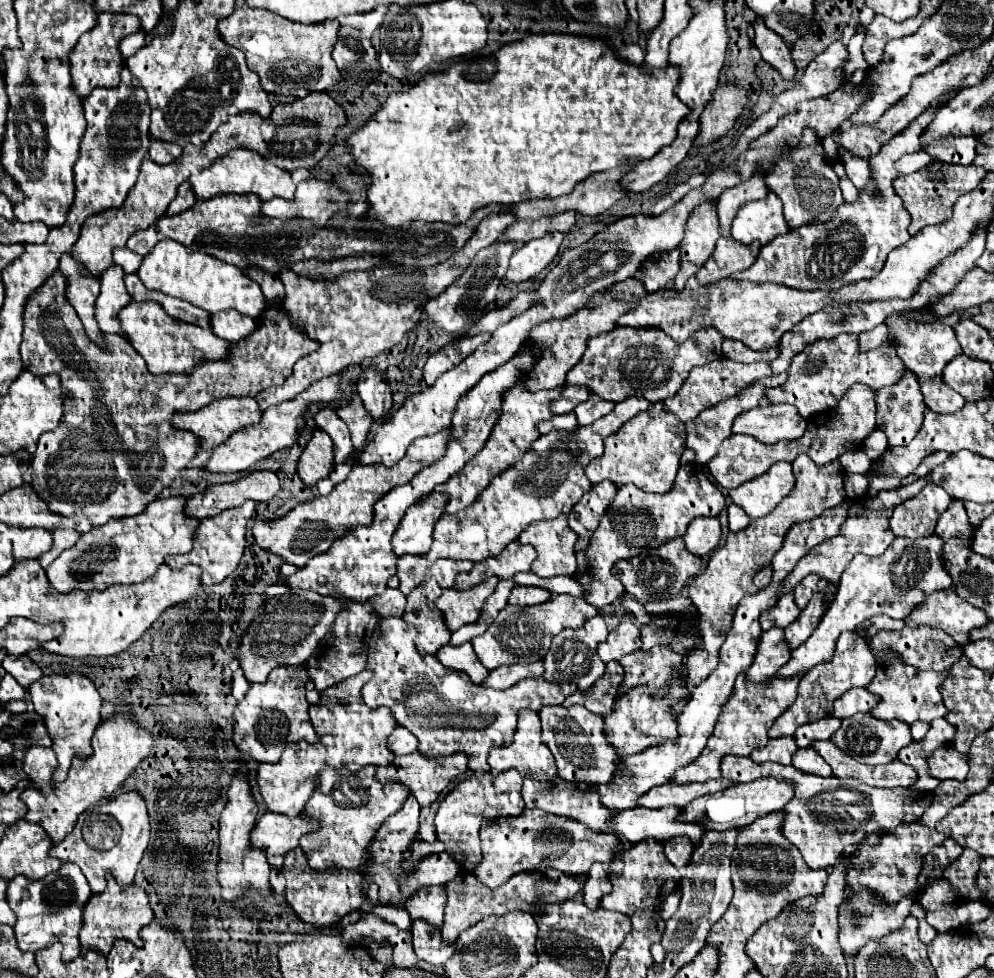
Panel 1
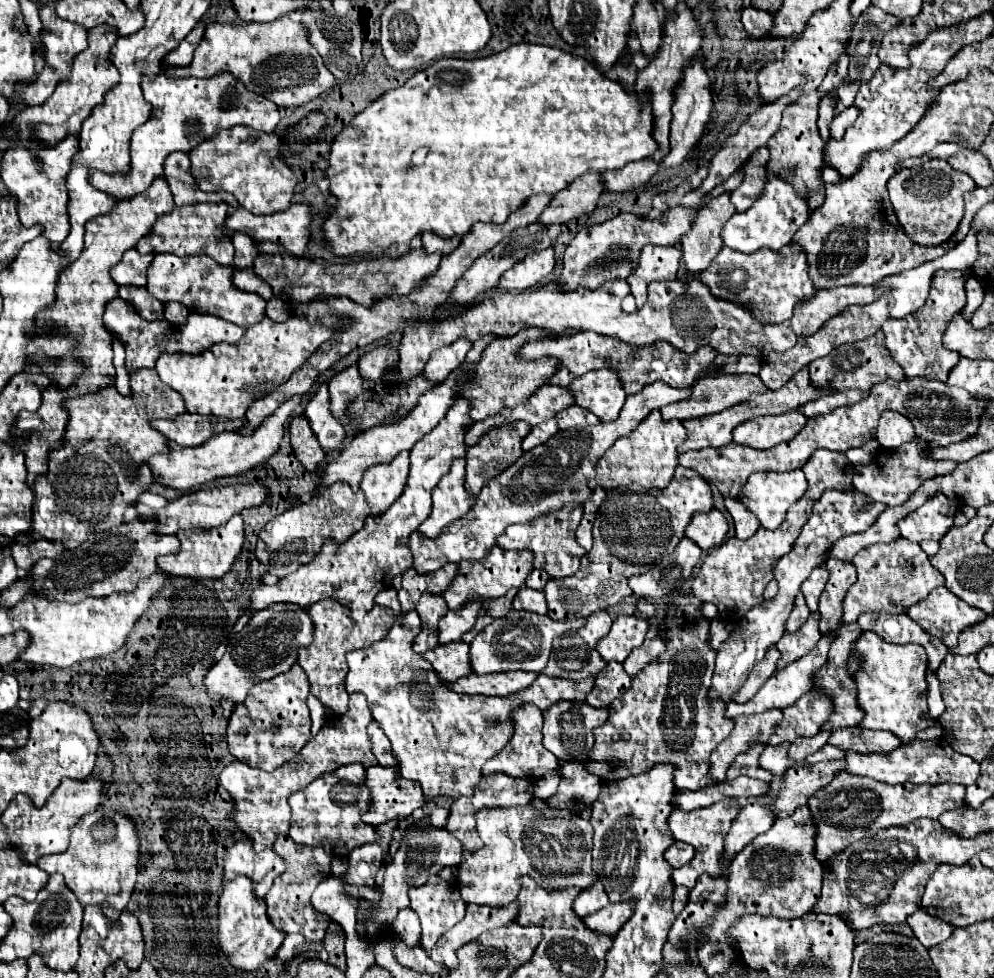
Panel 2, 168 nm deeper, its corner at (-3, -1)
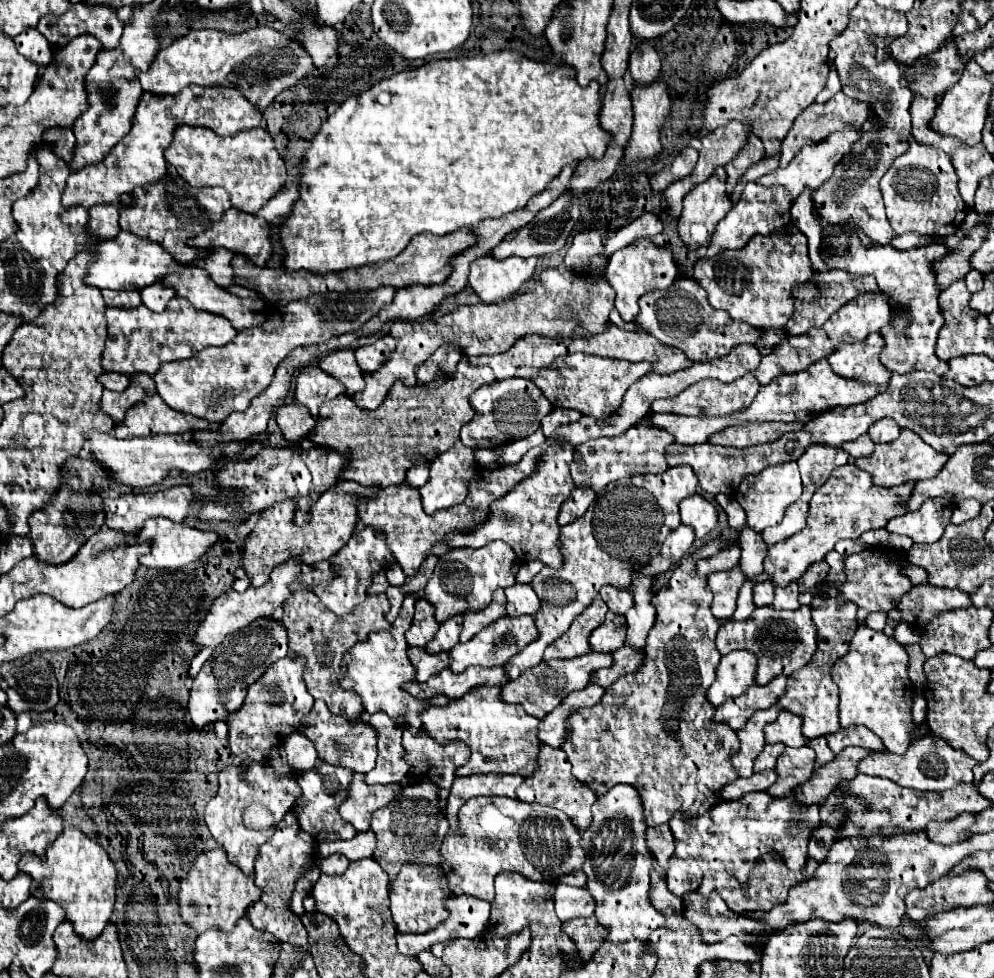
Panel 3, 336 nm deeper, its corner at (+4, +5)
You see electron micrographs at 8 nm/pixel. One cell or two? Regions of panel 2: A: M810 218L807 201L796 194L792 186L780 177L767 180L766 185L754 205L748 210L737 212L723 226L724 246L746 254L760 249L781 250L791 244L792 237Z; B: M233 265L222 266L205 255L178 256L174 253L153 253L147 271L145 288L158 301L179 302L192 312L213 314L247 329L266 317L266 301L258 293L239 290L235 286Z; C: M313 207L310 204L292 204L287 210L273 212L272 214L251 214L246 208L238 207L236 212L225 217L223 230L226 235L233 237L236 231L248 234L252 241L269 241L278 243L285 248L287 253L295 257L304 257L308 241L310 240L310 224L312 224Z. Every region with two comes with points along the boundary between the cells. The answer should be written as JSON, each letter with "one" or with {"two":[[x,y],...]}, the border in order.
{"A":"one","B":"one","C":"one"}

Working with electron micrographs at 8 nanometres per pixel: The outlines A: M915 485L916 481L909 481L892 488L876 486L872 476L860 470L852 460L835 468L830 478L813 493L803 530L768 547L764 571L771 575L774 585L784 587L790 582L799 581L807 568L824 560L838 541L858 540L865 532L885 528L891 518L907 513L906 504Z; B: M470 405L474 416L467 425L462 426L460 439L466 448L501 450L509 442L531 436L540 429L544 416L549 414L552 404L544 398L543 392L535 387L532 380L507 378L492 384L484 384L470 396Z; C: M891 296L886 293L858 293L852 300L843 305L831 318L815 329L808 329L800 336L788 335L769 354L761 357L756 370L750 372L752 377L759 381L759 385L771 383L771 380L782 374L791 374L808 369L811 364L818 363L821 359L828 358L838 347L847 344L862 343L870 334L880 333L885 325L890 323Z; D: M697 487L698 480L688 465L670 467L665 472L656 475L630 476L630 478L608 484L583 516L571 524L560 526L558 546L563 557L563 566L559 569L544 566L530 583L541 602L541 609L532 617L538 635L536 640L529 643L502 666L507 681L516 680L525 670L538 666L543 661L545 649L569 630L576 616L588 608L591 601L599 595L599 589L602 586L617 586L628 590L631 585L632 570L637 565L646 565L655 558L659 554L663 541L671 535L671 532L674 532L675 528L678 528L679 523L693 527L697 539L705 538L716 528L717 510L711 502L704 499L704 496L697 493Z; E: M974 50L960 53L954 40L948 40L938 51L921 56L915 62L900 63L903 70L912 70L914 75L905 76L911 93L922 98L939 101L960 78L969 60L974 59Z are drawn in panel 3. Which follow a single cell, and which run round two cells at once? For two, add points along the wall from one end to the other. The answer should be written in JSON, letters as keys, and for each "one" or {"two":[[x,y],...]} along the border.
{"A":"one","B":"one","C":"one","D":{"two":[[696,493],[685,497],[678,504],[679,522]]},"E":"one"}

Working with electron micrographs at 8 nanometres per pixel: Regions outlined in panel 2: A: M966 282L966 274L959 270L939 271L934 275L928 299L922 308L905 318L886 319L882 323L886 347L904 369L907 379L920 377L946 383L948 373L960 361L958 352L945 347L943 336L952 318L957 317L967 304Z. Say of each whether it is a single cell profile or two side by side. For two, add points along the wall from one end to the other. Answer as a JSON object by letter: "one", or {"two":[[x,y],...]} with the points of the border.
{"A":"one"}

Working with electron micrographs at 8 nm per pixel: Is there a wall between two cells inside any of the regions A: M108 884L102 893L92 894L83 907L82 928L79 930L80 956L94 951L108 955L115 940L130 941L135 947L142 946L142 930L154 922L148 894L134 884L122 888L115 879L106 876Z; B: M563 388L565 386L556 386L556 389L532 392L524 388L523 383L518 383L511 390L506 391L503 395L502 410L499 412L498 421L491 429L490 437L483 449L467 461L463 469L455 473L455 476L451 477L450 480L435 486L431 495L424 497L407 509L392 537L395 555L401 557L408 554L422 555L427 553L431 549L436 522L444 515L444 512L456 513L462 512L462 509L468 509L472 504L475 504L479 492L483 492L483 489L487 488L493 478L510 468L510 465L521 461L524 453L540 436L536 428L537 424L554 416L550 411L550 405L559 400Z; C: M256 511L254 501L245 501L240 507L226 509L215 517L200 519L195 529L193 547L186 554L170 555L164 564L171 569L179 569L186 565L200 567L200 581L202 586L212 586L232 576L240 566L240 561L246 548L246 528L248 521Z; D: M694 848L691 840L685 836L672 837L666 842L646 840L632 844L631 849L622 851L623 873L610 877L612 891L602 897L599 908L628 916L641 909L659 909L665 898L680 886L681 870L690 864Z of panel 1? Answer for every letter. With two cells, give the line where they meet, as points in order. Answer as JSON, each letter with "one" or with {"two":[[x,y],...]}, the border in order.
{"A":"one","B":{"two":[[435,491],[445,491],[447,493],[445,511]]},"C":"one","D":{"two":[[664,842],[664,856],[680,870]]}}

